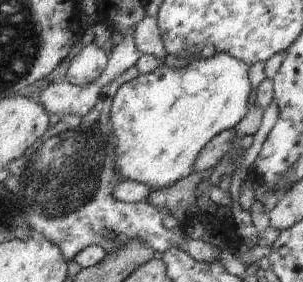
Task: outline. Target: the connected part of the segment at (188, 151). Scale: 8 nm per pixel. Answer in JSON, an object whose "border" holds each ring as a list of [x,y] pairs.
{"border":[[[219,52],[207,60],[197,58],[181,69],[162,64],[151,73],[138,74],[123,83],[113,97],[110,116],[115,137],[114,164],[121,180],[147,184],[151,191],[158,191],[189,176],[203,147],[222,130],[233,129],[247,114],[251,89],[249,66]]]}

